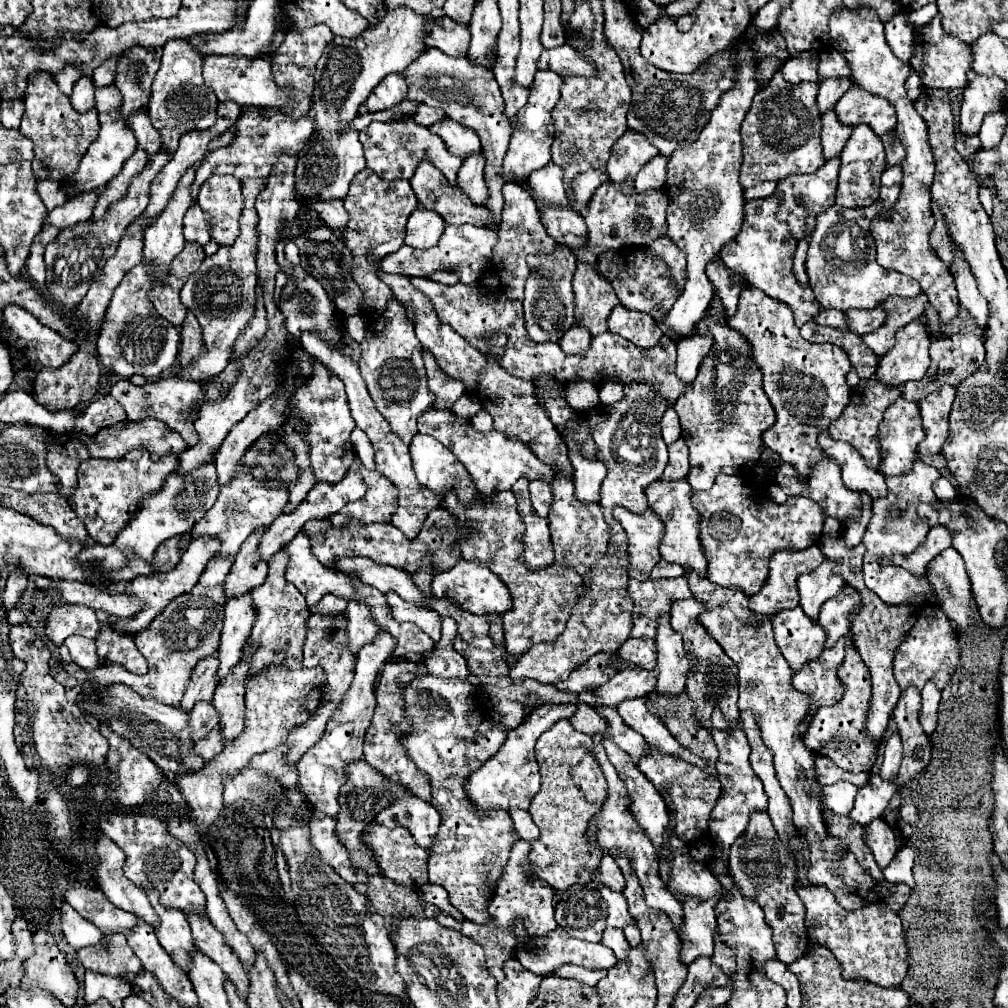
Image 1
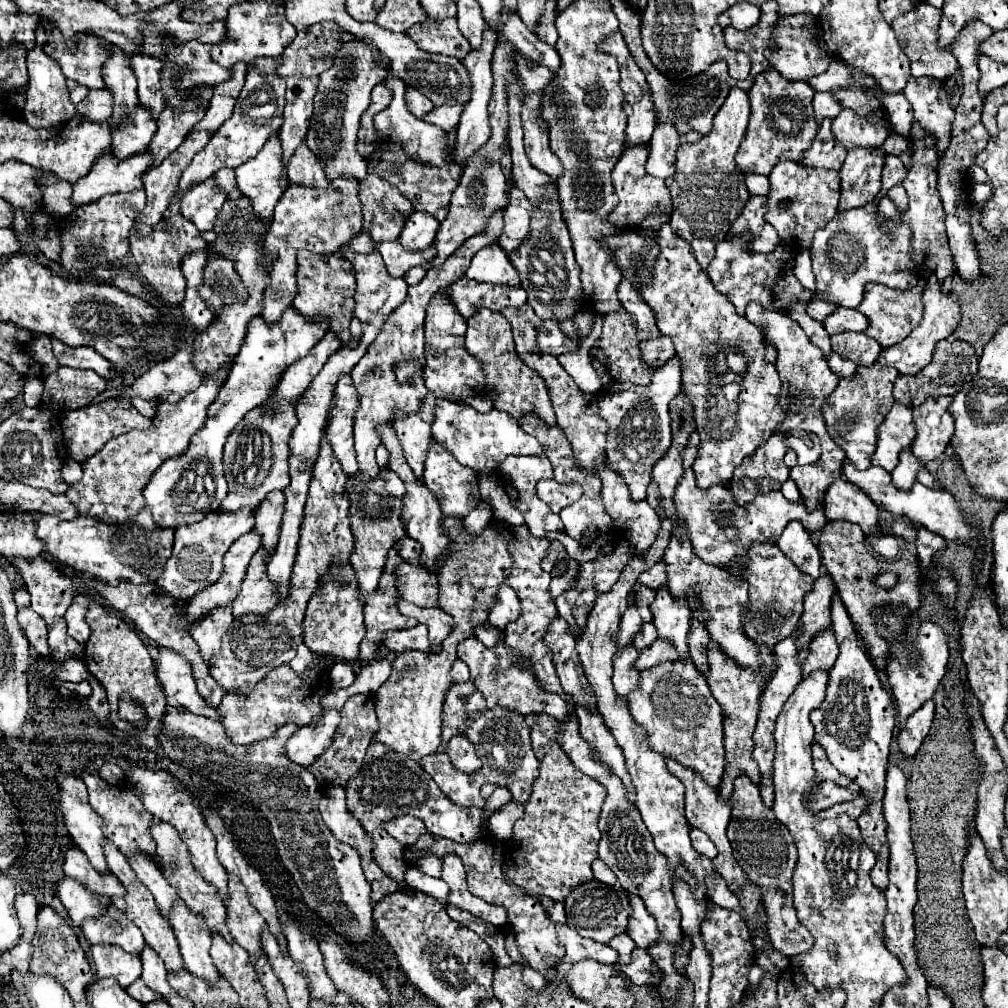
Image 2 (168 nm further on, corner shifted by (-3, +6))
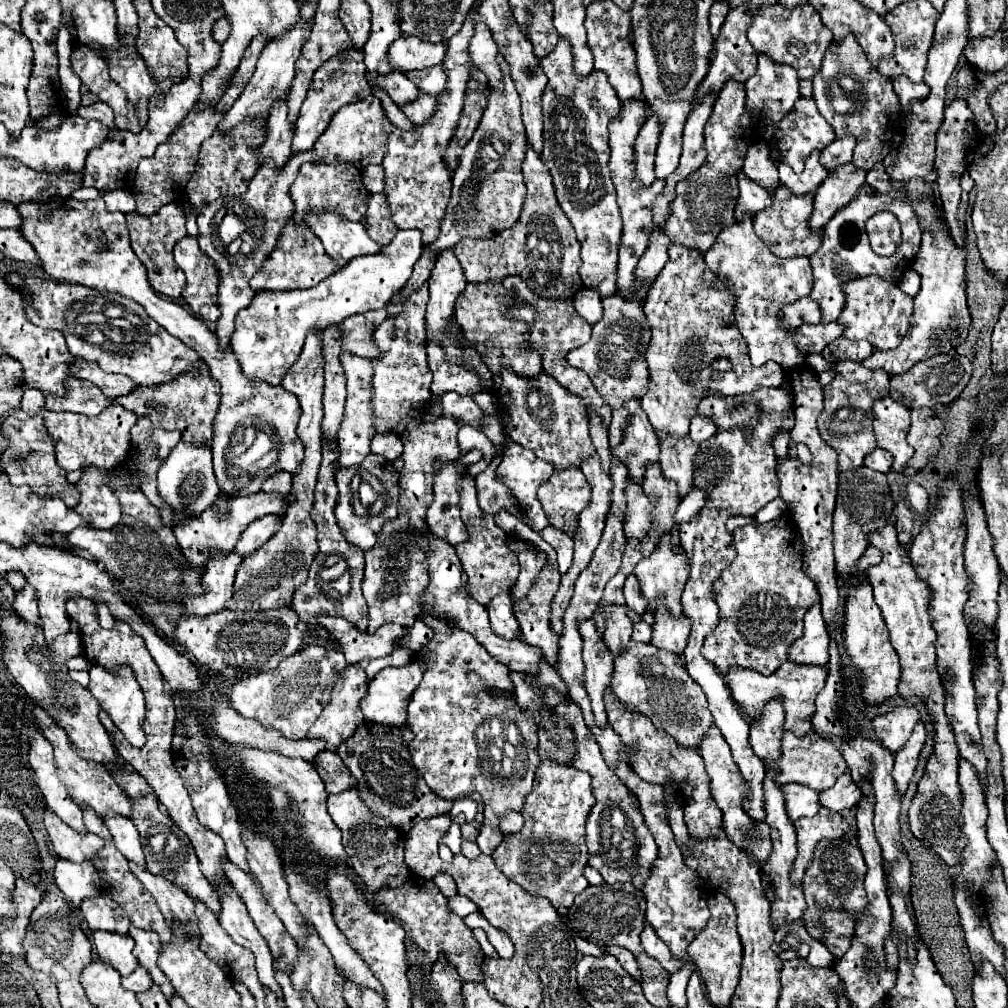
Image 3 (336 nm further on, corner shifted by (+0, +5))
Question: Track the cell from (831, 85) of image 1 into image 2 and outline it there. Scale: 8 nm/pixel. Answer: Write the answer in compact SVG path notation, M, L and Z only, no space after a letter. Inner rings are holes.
M821 92L821 94L815 94L813 98L813 110L815 110L815 122L821 124L825 118L829 120L837 118L841 106L831 92Z

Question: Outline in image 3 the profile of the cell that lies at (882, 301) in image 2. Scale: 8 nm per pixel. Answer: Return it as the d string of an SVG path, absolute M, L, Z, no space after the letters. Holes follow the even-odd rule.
M866 275L848 281L844 285L844 293L846 293L846 307L838 317L840 323L846 325L844 337L866 339L876 349L894 349L896 343L900 343L910 333L914 299L904 291L900 291L896 283L892 285L876 275Z

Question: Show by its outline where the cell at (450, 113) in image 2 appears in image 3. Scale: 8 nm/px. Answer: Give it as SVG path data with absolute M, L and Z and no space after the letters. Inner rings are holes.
M420 95L420 99L416 99L416 103L408 103L408 107L404 107L402 111L404 111L404 115L408 115L408 119L412 119L412 123L424 125L436 113L436 105L438 105L436 97Z

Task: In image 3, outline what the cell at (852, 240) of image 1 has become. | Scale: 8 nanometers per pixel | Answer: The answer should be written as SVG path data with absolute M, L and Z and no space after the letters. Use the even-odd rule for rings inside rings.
M876 163L866 175L864 191L860 191L860 195L848 207L836 211L836 215L824 227L820 249L810 255L810 265L814 273L814 287L810 295L812 299L820 301L820 309L824 311L822 323L840 317L846 303L846 293L842 285L848 283L850 279L860 275L880 275L890 283L898 283L904 277L904 271L912 267L916 253L920 251L920 239L922 239L922 229L917 215L911 205L906 203L904 195L890 193L890 177L884 169L884 163ZM878 211L892 211L900 222L902 241L896 247L894 255L888 257L876 255L868 243L868 235L864 233L864 223Z

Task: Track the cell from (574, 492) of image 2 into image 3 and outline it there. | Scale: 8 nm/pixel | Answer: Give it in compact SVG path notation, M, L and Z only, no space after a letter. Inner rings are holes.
M558 471L538 489L538 499L552 527L574 535L576 515L588 505L590 487L582 471Z

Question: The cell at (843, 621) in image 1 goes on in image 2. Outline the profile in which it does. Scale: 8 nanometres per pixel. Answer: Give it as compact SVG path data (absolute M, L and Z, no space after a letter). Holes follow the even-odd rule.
M833 630L821 632L809 646L809 650L799 652L799 662L803 666L803 678L815 670L831 670L839 654L839 646Z

